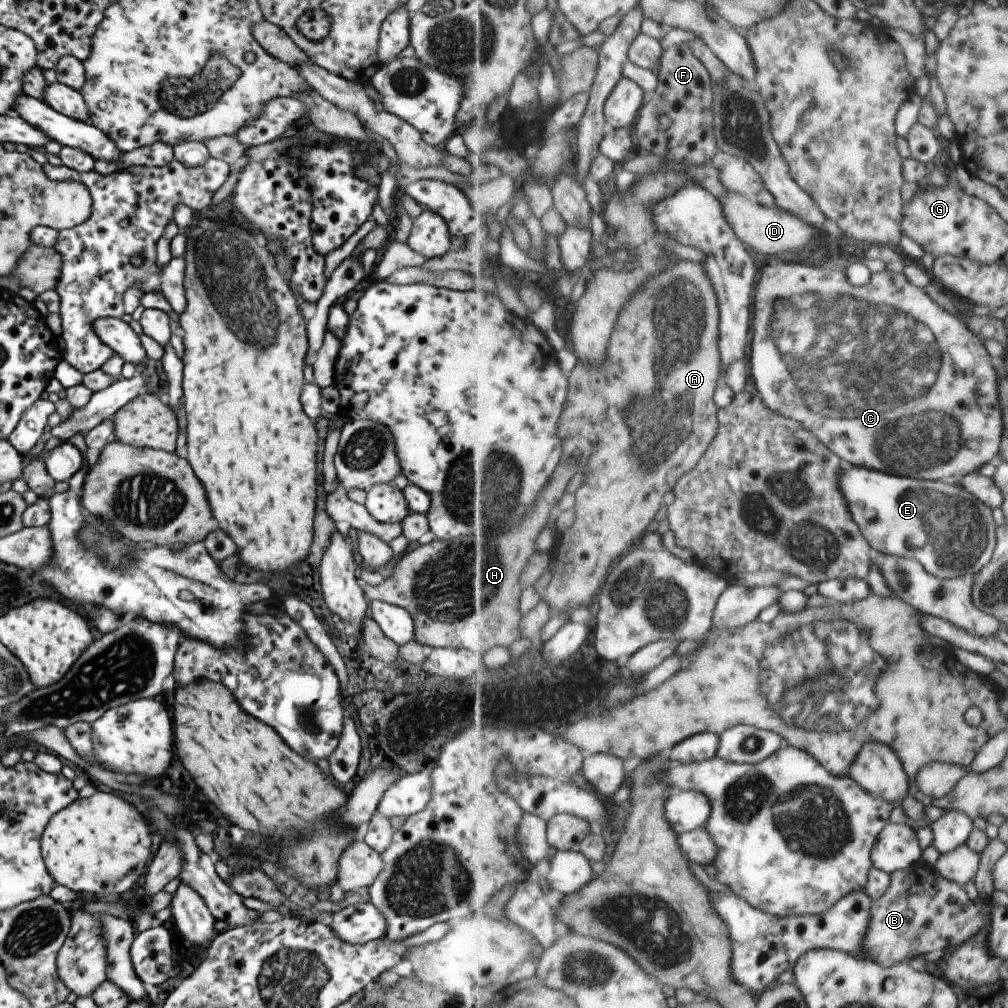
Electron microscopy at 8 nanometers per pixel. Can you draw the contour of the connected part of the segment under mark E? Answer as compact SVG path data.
M844 464L841 490L874 552L915 558L933 577L976 576L994 559L998 530L993 510L962 485L889 474Z

